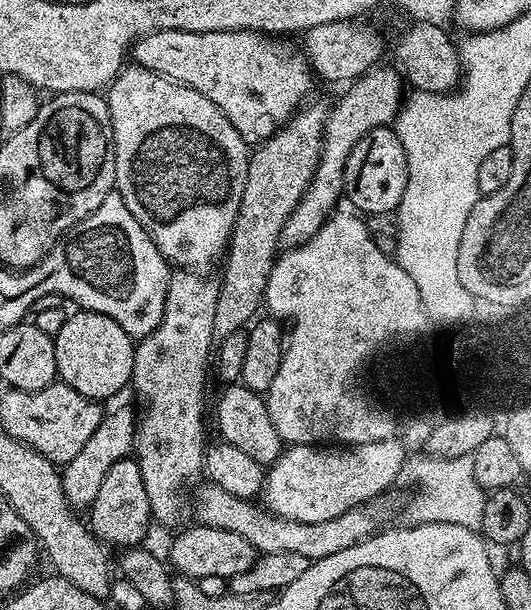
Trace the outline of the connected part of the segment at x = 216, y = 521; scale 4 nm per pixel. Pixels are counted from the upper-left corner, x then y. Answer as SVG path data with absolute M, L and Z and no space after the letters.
M202 483L193 494L192 513L201 524L208 527L244 535L244 539L248 539L248 543L252 543L259 554L293 551L295 555L304 555L304 559L311 562L328 559L328 555L336 555L336 551L344 551L356 543L368 540L383 528L382 523L390 513L386 499L375 499L344 511L338 518L324 519L320 523L304 523L287 517L275 517L273 513L254 504L253 500L228 495L228 491L220 487Z

